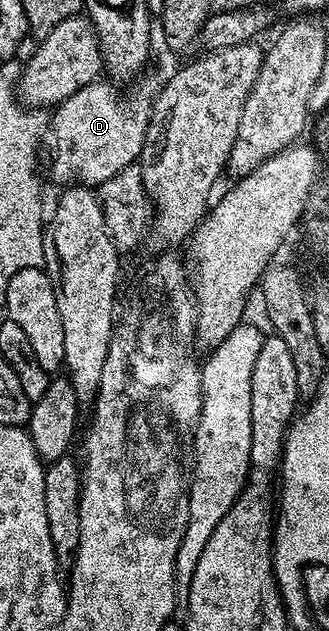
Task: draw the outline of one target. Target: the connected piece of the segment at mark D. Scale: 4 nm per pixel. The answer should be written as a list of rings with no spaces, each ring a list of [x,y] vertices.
[[[108,79],[92,81],[82,91],[74,91],[70,99],[55,106],[50,117],[50,137],[56,142],[52,145],[52,177],[64,183],[79,182],[85,187],[99,187],[106,179],[114,179],[118,171],[137,164],[144,140],[148,134],[148,117],[152,113],[153,90],[136,89],[129,97],[123,97],[117,86]]]

